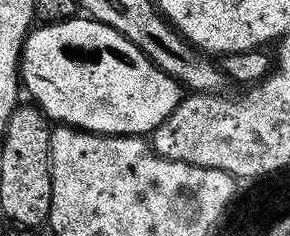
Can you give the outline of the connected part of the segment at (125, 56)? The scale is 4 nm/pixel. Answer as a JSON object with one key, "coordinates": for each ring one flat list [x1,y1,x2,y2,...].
{"coordinates":[[87,16,40,24,29,30,20,50,20,80,27,97,29,94,29,99,53,123,91,130,94,134,151,135,178,108,182,97,180,83,158,69,126,36]]}

